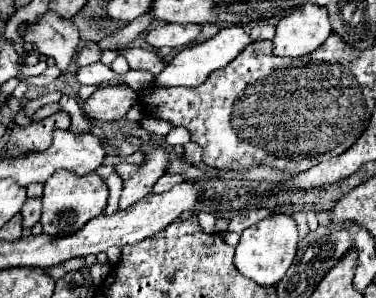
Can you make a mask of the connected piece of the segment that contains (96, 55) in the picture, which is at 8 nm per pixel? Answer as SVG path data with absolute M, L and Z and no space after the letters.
M87 42L83 46L83 50L79 52L79 58L77 58L77 64L79 66L89 66L89 64L95 64L101 60L101 46L95 44L95 42Z

